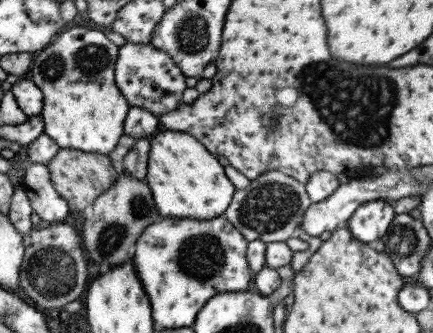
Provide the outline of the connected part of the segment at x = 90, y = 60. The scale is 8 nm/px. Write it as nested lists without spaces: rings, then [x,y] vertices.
[[[71,27],[57,34],[43,50],[31,54],[27,78],[40,90],[43,134],[50,137],[59,148],[73,148],[82,152],[107,155],[116,146],[122,134],[124,118],[130,108],[113,82],[113,71],[118,47],[104,37],[104,31]]]

